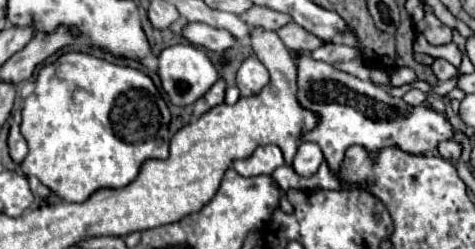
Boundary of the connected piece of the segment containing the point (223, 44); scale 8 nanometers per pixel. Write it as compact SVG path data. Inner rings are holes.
M184 23L182 35L190 43L204 47L204 49L210 49L210 51L226 51L236 43L236 39L228 31L214 29L206 23Z

